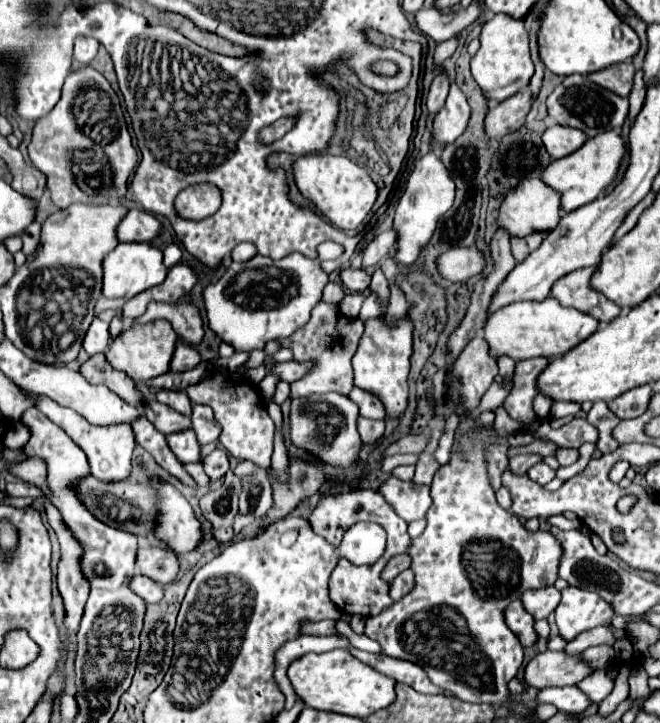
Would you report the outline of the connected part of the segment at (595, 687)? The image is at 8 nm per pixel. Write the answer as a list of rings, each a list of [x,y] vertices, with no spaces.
[[[611,666],[611,668],[605,668],[605,670],[597,670],[597,672],[589,674],[587,678],[583,678],[577,684],[577,688],[581,688],[591,698],[591,702],[601,702],[605,696],[611,694],[615,676],[617,676],[617,666]]]

